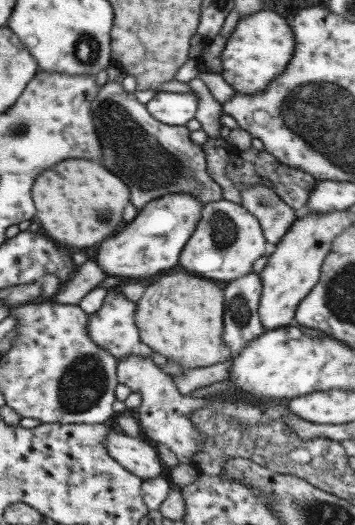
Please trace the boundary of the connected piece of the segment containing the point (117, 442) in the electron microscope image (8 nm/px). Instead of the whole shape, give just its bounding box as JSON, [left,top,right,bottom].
[103,428,162,480]

